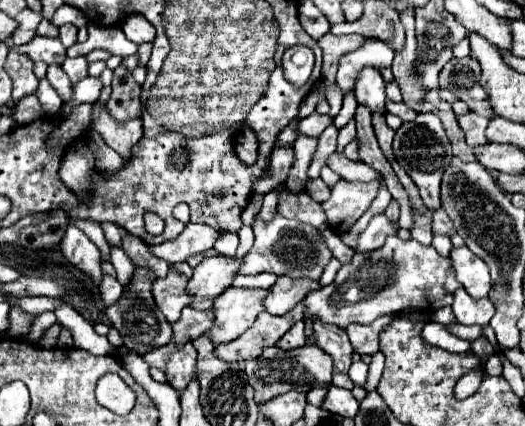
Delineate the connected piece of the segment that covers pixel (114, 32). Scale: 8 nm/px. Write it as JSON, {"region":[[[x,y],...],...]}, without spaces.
{"region":[[[89,24],[88,34],[87,41],[76,43],[67,49],[67,57],[87,55],[91,49],[107,49],[119,57],[129,57],[129,55],[137,53],[138,45],[129,41],[119,27]]]}

